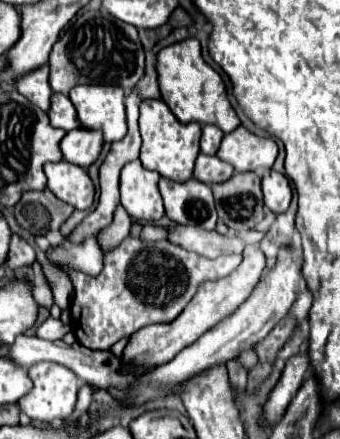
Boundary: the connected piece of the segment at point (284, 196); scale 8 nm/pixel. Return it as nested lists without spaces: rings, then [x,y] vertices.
[[[269,171],[267,175],[263,175],[263,195],[265,195],[265,205],[273,213],[285,213],[291,203],[289,179],[283,173]]]

